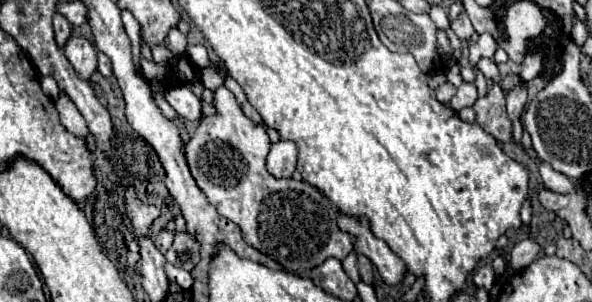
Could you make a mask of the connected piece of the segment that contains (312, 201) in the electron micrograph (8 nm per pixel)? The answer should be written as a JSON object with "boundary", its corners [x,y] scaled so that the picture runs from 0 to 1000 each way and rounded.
{"boundary":[[[375,281],[365,308],[361,354],[368,381],[361,387],[341,387],[334,407],[328,447],[311,480],[311,520],[318,540],[318,560],[338,619],[338,632],[348,646],[348,659],[368,692],[368,705],[389,732],[395,732],[409,758],[409,785],[419,811],[432,818],[439,838],[453,844],[466,871],[473,871],[480,891],[497,904],[527,897],[530,884],[544,877],[551,858],[581,858],[588,838],[598,831],[595,778],[574,772],[568,745],[568,705],[571,685],[554,666],[534,619],[520,613],[517,599],[497,599],[497,593],[466,593],[449,566],[449,513],[456,493],[456,460],[446,421],[426,414],[419,387],[412,387],[409,361],[402,354],[395,315]]]}

